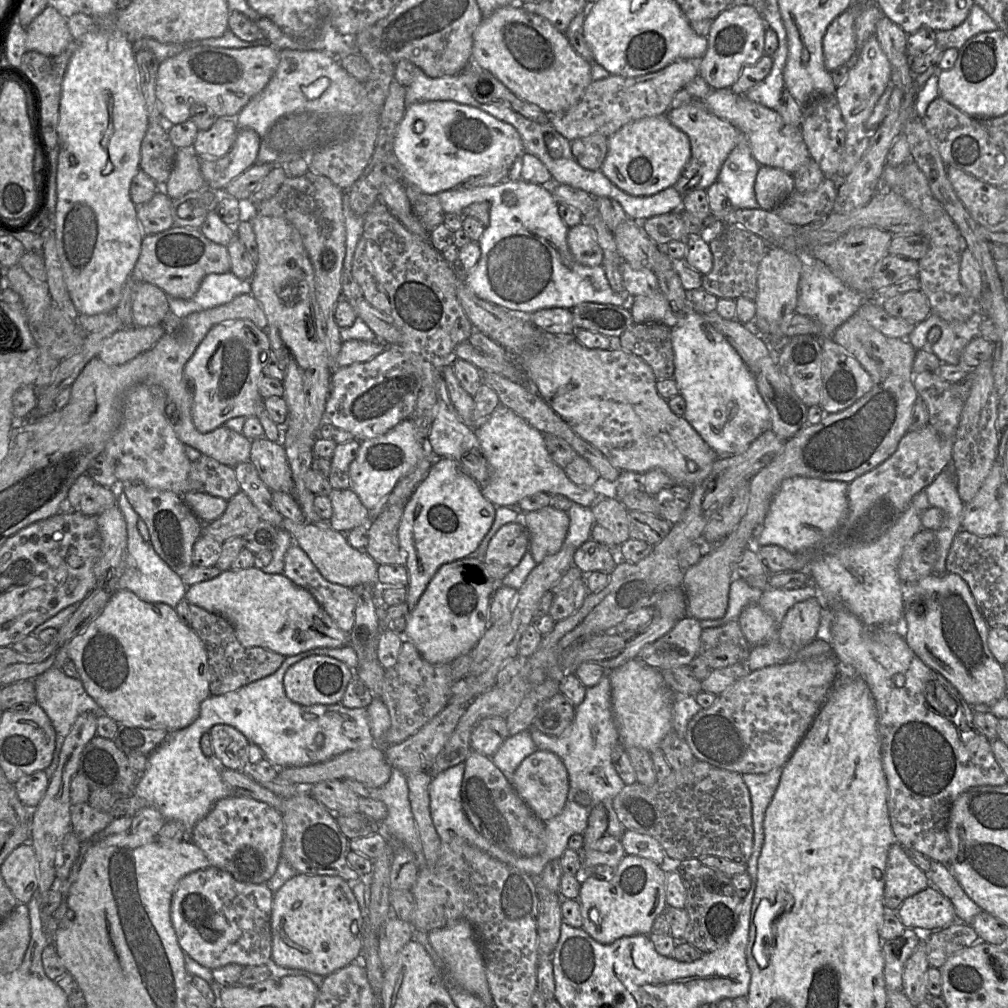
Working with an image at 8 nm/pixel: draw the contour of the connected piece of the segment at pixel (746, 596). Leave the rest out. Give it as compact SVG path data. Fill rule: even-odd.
M734 578L730 585L728 607L725 615L718 619L699 620L703 629L722 626L729 621L738 621L745 607L758 603L763 590L753 587L744 579Z

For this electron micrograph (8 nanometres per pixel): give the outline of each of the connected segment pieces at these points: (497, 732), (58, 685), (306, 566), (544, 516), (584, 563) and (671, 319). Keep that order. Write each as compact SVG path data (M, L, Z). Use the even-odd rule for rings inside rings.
M487 717L474 728L470 737L470 748L479 754L492 757L509 737L506 718Z
M55 667L49 668L42 674L38 675L34 679L34 683L36 688L36 703L43 708L49 716L56 731L56 743L53 758L51 764L44 770L50 779L57 769L60 751L65 738L69 734L76 719L86 712L93 712L99 717L100 715L103 715L103 711L88 695L79 679L67 676L60 669Z
M294 543L285 553L283 574L309 591L342 631L351 632L355 622L355 596L351 588L326 580L309 556Z
M548 505L536 511L525 512L523 525L529 534L529 551L539 564L561 549L570 519L567 512Z
M591 538L576 549L573 565L584 575L591 572L603 572L610 575L617 566L610 550Z
M661 290L647 295L637 295L633 299L631 312L634 324L661 323L672 329L681 316L676 315Z

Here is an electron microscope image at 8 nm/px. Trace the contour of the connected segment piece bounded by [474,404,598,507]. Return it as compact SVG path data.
M500 404L474 430L489 466L489 477L481 487L482 495L495 506L518 504L526 496L538 492L561 494L572 502L591 507L598 494L593 487L581 487L574 484L565 470L550 457L544 440L544 434L529 425L512 409Z

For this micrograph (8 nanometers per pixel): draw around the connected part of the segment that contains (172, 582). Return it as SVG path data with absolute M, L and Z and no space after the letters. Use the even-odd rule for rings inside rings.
M117 482L111 486L117 497L117 505L125 519L127 529L127 553L129 555L129 569L120 576L116 590L132 591L141 600L150 603L165 603L176 608L184 599L187 587L183 579L175 573L155 552L152 545L146 542L137 527L139 515L135 512L124 493L124 483Z

